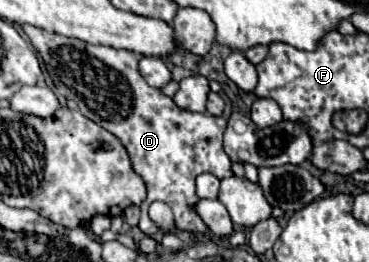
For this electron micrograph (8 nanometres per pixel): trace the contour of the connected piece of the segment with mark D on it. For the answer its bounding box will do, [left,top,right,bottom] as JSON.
[23,25,233,235]

